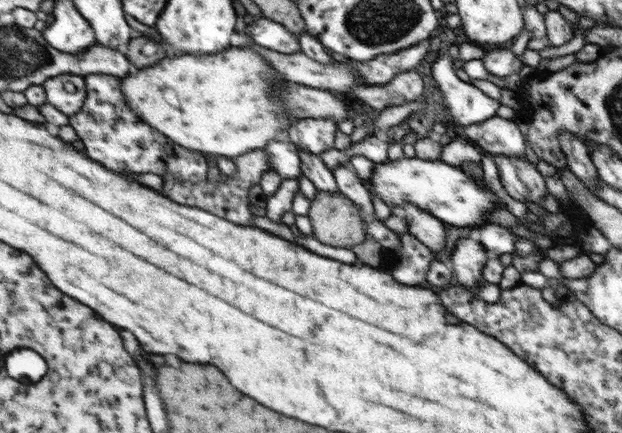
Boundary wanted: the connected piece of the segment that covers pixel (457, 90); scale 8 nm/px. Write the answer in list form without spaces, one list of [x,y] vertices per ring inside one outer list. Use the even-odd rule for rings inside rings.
[[[445,54],[431,64],[431,78],[435,80],[453,120],[461,126],[481,122],[492,117],[500,105],[481,90],[459,79],[453,69],[453,59]]]

